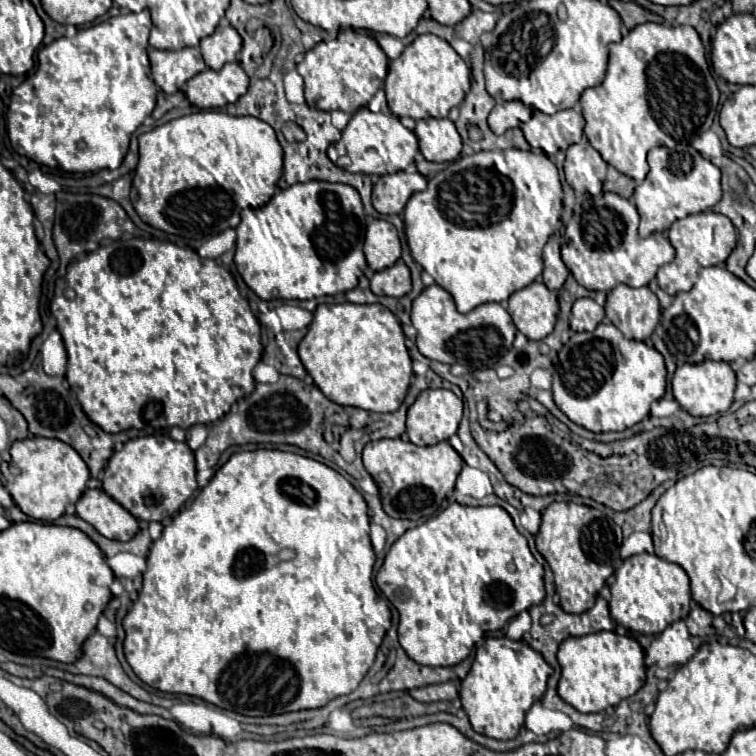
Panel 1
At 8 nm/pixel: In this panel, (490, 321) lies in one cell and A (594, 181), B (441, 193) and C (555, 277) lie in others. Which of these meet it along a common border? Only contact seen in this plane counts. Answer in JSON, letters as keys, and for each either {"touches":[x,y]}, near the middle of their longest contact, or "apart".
{"A":"apart","B":{"touches":[455,302]},"C":"apart"}

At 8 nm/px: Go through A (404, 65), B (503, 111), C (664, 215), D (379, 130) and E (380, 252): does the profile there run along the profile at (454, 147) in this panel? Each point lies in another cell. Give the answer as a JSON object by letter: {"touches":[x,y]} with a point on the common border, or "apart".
{"A":{"touches":[432,117]},"B":"apart","C":"apart","D":{"touches":[417,141]},"E":"apart"}

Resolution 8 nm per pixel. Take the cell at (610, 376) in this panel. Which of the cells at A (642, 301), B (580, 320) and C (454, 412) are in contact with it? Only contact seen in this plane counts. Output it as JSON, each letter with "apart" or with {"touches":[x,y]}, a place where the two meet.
{"A":{"touches":[623,334]},"B":{"touches":[589,331]},"C":"apart"}

